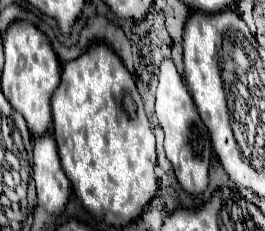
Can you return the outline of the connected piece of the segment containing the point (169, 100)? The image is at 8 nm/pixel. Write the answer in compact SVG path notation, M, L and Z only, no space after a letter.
M164 60L160 66L158 90L156 90L156 116L164 130L164 150L166 150L168 160L172 162L178 184L182 186L186 194L192 194L192 196L202 194L208 186L208 168L210 168L210 158L212 158L210 136L172 60Z

